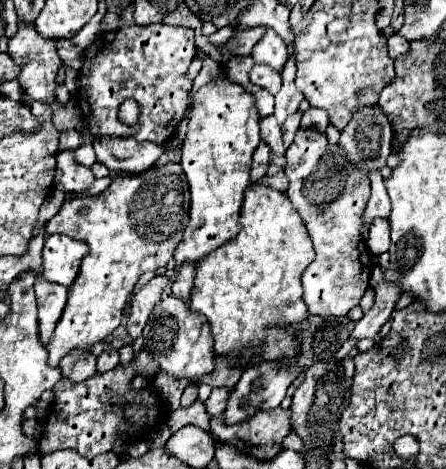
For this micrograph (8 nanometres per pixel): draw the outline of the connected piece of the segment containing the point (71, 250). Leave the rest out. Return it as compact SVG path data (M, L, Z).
M50 235L44 243L44 273L50 283L70 287L80 271L82 257L86 255L86 243L68 235Z

